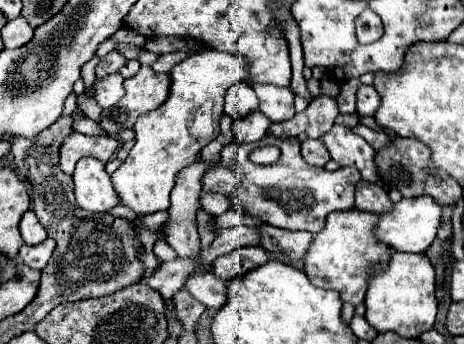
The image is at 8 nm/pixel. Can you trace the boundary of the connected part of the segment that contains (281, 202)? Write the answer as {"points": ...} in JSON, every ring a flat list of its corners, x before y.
{"points":[[265,137,263,145,277,145,281,149,281,157,275,165,255,165,249,159,249,153,257,147,257,143,239,145,233,173,239,177,239,187,233,195,227,195,233,209,243,209,247,215,267,221,269,225,289,229,289,231,311,231,319,233,325,225,325,219,333,211,349,211,355,205,353,193,355,183,361,179,357,169,341,167,337,171,327,171,323,167,315,167,303,161,299,153,299,139,275,139]]}

